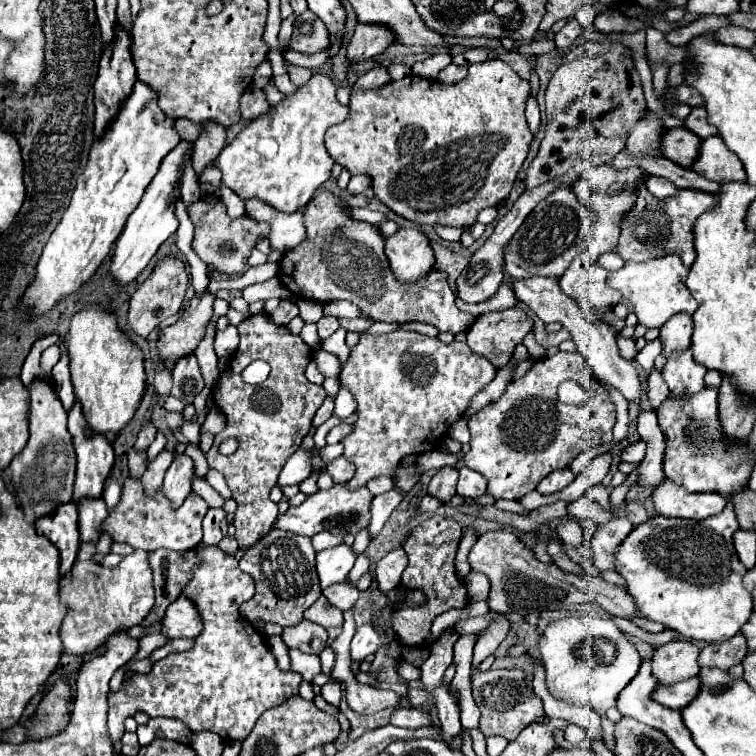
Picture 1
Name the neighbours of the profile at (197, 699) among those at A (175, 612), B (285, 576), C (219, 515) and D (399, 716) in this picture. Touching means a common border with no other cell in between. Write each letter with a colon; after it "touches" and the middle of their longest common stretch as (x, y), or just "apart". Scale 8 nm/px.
A: touches (198, 610)
B: touches (252, 580)
C: touches (208, 545)
D: apart

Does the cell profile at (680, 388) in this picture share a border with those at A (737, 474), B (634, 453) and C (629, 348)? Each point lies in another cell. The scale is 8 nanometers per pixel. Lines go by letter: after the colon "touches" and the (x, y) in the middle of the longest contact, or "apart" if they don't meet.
A: touches (687, 395)
B: apart
C: apart

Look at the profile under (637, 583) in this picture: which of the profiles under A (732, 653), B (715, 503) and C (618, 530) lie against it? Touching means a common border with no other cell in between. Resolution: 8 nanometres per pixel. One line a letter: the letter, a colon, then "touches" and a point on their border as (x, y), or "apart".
A: touches (725, 640)
B: touches (693, 518)
C: touches (618, 549)

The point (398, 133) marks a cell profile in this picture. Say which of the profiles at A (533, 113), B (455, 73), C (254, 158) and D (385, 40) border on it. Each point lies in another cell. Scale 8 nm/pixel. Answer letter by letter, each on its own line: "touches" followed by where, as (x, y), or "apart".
A: touches (525, 117)
B: touches (456, 81)
C: touches (327, 130)
D: apart

